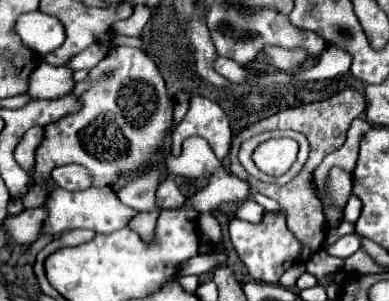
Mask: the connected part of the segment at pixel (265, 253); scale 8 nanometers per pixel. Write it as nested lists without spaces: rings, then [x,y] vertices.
[[[265,213],[261,223],[247,223],[241,219],[233,219],[229,223],[229,233],[233,247],[239,255],[239,259],[245,263],[249,275],[255,281],[263,283],[279,283],[279,277],[301,259],[303,245],[297,241],[297,237],[287,229],[283,213]]]

